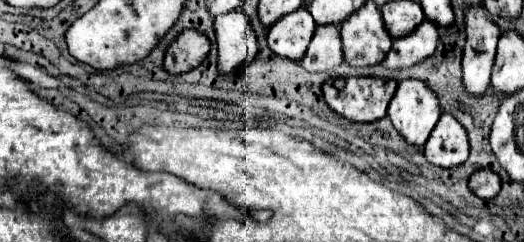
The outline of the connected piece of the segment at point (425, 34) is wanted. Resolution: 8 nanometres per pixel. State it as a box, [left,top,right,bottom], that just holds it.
[383,20,439,70]

